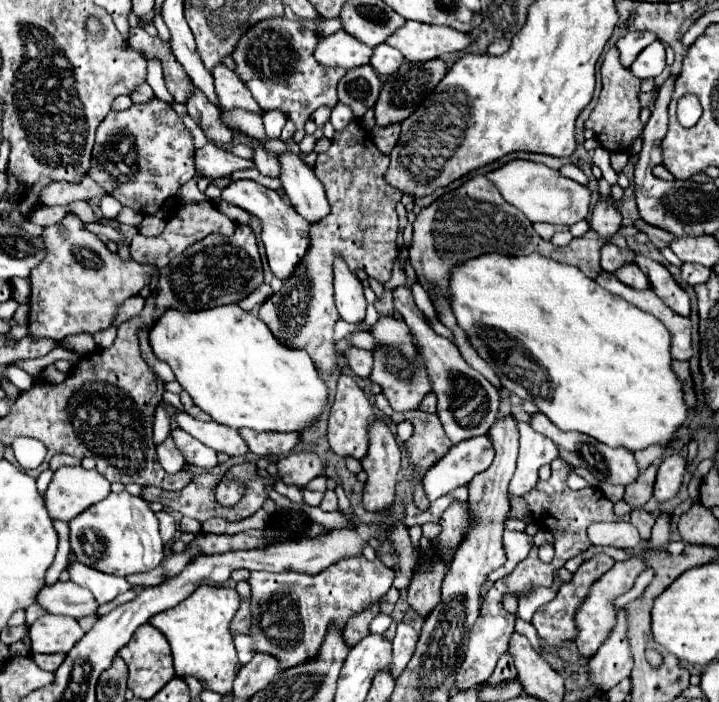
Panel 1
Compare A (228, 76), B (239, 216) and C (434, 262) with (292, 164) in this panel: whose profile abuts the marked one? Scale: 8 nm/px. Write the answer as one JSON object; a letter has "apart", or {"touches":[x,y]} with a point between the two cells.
{"A":"apart","B":"apart","C":"apart"}

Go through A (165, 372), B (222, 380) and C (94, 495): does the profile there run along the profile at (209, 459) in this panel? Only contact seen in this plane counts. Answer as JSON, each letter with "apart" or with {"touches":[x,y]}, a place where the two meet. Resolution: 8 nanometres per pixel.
{"A":"apart","B":"apart","C":"apart"}

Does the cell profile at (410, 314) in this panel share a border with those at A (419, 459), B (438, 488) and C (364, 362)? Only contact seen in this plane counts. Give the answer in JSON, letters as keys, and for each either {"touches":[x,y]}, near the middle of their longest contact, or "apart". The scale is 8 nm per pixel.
{"A":{"touches":[443,429]},"B":{"touches":[469,438]},"C":"apart"}

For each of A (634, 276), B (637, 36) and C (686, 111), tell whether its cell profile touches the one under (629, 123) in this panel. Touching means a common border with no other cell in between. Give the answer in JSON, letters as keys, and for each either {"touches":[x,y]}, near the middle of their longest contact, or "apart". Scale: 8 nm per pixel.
{"A":"apart","B":{"touches":[620,58]},"C":"apart"}

